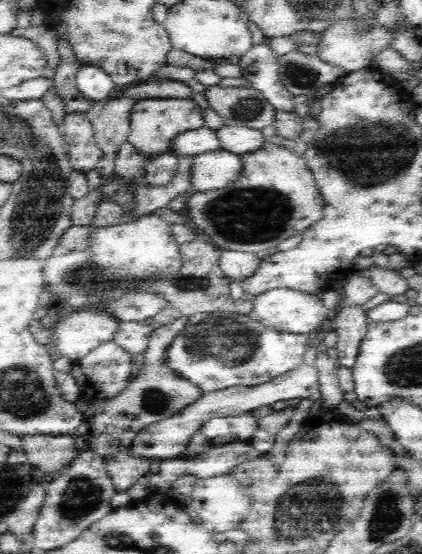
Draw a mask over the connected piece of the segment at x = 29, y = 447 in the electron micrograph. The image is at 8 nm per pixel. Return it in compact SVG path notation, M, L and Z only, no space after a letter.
M69 434L27 436L21 440L21 448L29 458L29 464L41 472L57 470L58 474L75 458L75 440Z

